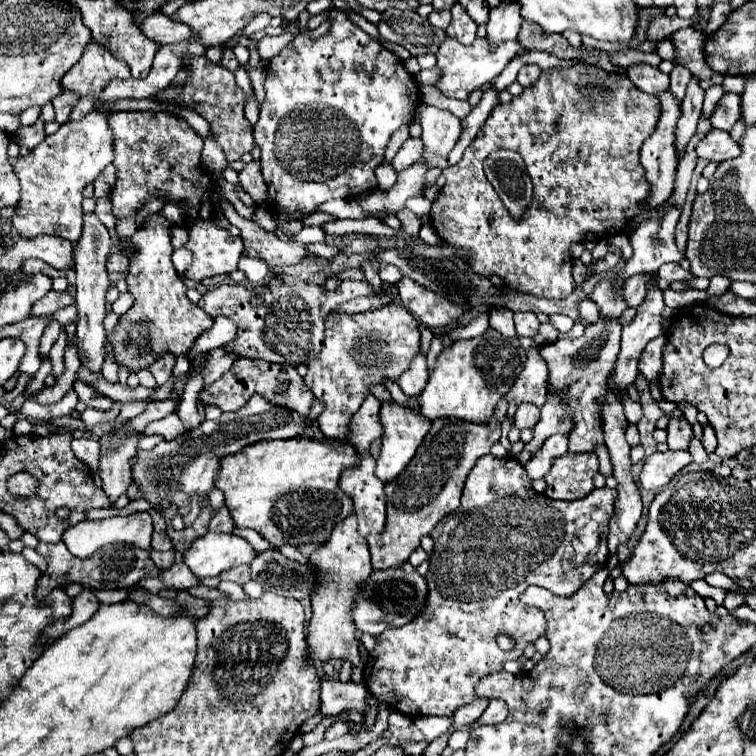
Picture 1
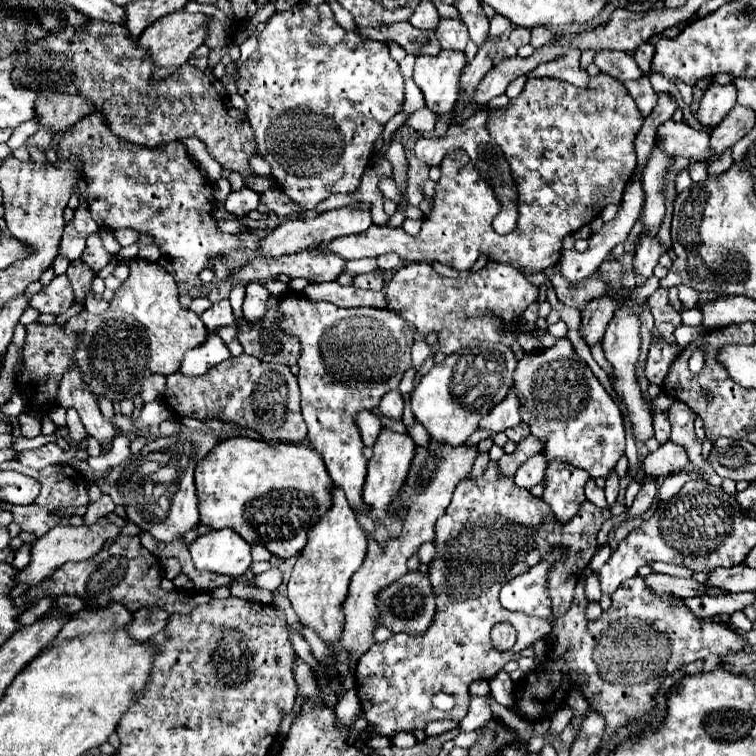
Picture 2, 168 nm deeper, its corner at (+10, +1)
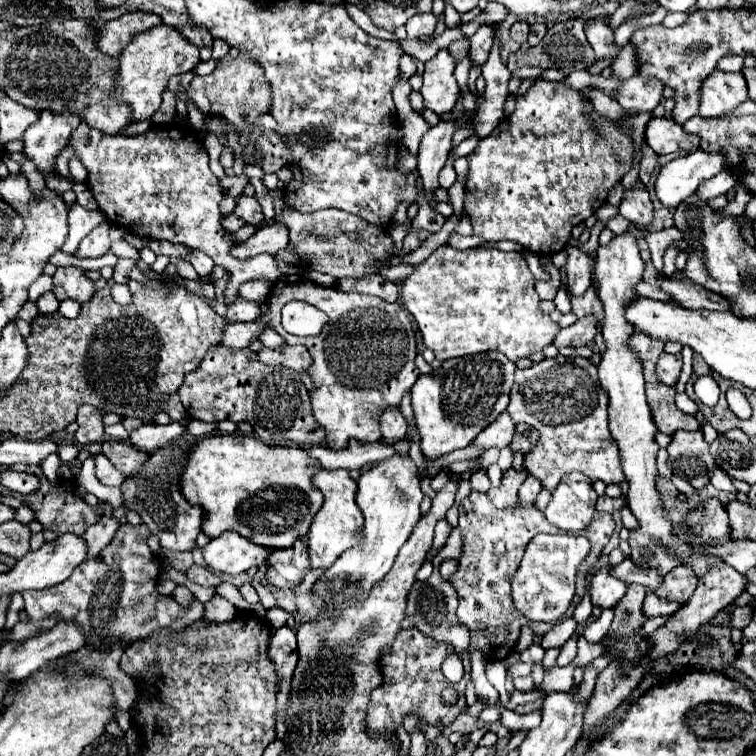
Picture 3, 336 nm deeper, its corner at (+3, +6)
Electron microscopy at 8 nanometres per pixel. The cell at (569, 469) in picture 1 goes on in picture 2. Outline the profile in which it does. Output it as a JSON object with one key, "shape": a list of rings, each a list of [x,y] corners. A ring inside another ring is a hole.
{"shape":[[[555,459],[549,463],[545,471],[545,491],[543,501],[553,509],[559,523],[569,521],[585,501],[583,487],[589,479],[587,471],[573,467],[569,463],[561,463]]]}

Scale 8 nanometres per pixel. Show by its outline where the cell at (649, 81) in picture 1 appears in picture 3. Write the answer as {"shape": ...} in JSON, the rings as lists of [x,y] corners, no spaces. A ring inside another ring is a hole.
{"shape":[[[586,20],[584,32],[598,58],[616,58],[618,48],[614,44],[614,32],[602,20]]]}

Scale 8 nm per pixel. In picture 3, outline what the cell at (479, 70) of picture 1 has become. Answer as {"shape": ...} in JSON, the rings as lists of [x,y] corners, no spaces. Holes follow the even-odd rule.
{"shape":[[[440,50],[424,64],[424,84],[420,94],[424,98],[424,108],[438,116],[450,112],[460,96],[460,88],[454,78],[454,66],[456,62],[448,50]]]}

